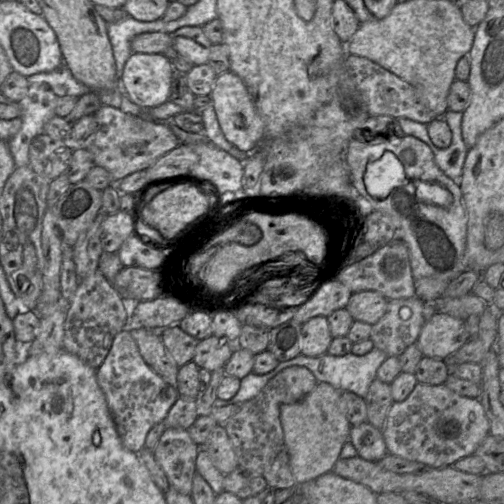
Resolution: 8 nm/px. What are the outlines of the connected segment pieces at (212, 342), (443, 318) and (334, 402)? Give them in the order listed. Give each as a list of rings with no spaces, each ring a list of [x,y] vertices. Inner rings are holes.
[[[211,335],[198,342],[192,361],[199,368],[213,372],[224,368],[235,348],[235,343],[216,335]]]
[[[436,312],[422,327],[417,344],[424,357],[446,360],[468,340],[464,320]]]
[[[318,382],[302,400],[281,407],[285,446],[298,485],[332,472],[343,445],[349,440],[351,425],[343,413],[341,392],[326,382]]]

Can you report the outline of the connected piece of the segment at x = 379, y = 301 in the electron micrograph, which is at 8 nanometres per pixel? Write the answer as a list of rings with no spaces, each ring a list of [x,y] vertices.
[[[361,291],[352,294],[345,308],[354,321],[374,325],[385,314],[388,301],[377,291]]]

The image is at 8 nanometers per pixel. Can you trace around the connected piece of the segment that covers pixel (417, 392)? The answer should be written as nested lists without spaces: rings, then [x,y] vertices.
[[[418,382],[404,401],[392,403],[382,433],[389,454],[422,463],[426,468],[442,468],[453,466],[457,460],[475,453],[489,434],[489,420],[478,398],[461,396],[444,383],[428,385]]]

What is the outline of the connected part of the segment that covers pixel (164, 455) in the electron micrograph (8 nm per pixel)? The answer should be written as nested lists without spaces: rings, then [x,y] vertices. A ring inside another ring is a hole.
[[[167,428],[153,450],[170,487],[185,495],[191,495],[198,452],[188,430],[178,428]]]

